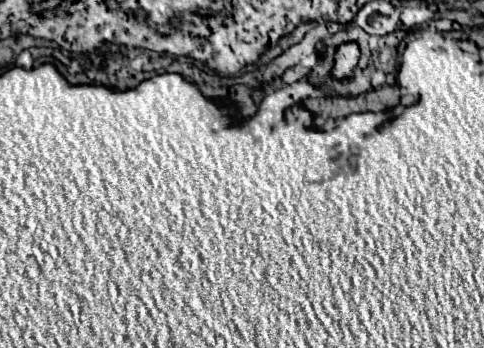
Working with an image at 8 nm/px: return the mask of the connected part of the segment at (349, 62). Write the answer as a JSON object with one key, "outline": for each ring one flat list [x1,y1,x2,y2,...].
{"outline":[[344,42,334,50,334,66,332,66,332,78,346,80,354,76,354,68,360,60,360,48,356,42]]}

